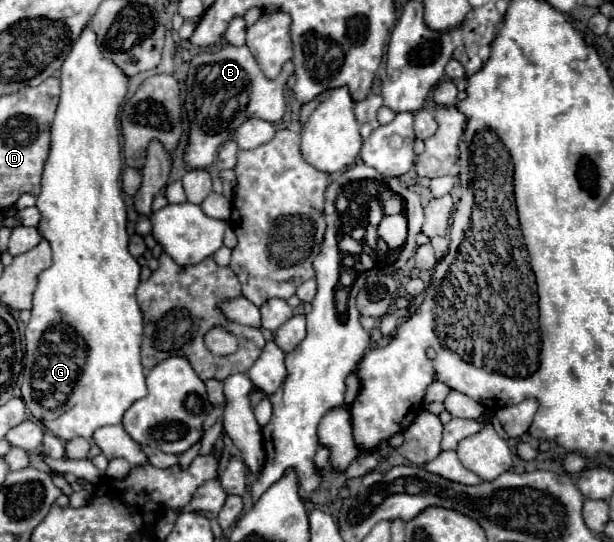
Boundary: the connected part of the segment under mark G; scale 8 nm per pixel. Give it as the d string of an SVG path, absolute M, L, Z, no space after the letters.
M86 26L80 34L80 38L74 42L68 58L64 60L60 68L62 76L62 94L60 94L60 104L56 110L56 118L50 128L50 154L44 164L44 174L42 174L42 192L36 198L36 208L42 214L42 220L38 224L38 232L42 238L46 238L52 246L52 266L44 270L38 278L38 286L34 292L34 306L32 306L32 318L26 326L26 364L22 370L22 400L26 402L26 408L32 412L34 418L38 418L52 434L56 434L62 440L72 440L76 436L82 436L86 440L92 440L92 432L100 426L108 424L120 424L124 412L138 400L148 394L146 382L144 382L144 368L140 364L140 344L142 344L142 330L144 330L144 320L140 306L136 302L136 288L138 288L138 274L140 266L128 252L128 232L126 232L126 204L122 199L122 188L120 184L120 172L122 172L122 156L120 156L120 142L118 142L118 110L120 104L126 98L128 92L128 76L120 70L118 64L112 60L104 58L100 54L100 46L96 42L96 32Z

